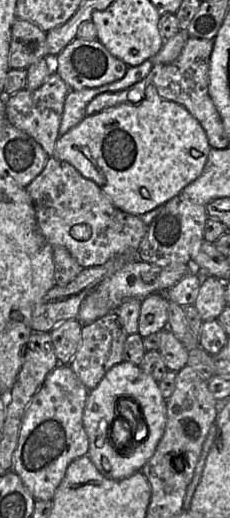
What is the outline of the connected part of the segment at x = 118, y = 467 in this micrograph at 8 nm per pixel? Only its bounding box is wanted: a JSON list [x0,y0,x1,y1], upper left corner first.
[83,361,167,481]

